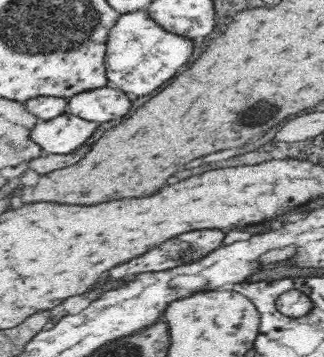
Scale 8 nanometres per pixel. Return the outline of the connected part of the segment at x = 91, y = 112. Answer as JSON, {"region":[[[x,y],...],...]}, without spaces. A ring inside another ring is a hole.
{"region":[[[102,88],[92,92],[82,92],[69,99],[68,112],[88,122],[110,122],[124,118],[130,112],[130,100],[124,92]]]}

